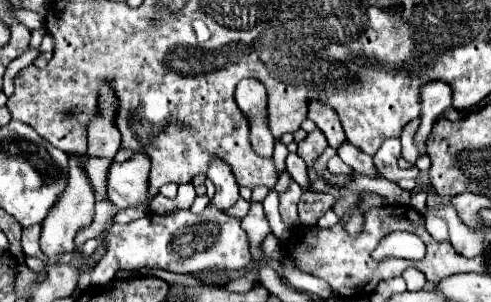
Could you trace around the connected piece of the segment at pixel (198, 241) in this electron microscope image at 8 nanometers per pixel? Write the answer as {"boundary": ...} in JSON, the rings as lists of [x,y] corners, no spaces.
{"boundary":[[[212,160],[208,178],[216,184],[216,194],[210,200],[206,212],[193,214],[189,209],[148,214],[130,224],[114,224],[106,230],[106,254],[92,272],[92,284],[106,284],[114,280],[118,270],[132,268],[162,268],[176,274],[194,274],[202,270],[242,270],[252,262],[248,250],[248,238],[240,228],[238,218],[218,218],[218,212],[228,210],[240,198],[238,184],[228,164]]]}

